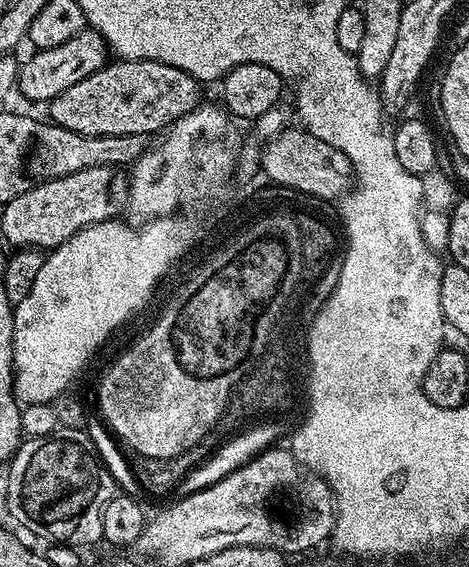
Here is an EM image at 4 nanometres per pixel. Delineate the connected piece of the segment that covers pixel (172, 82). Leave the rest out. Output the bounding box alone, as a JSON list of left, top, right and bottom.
[49,60,201,137]

